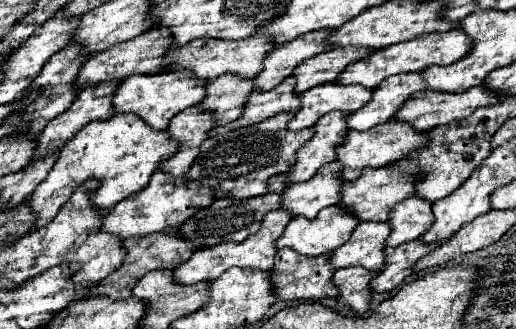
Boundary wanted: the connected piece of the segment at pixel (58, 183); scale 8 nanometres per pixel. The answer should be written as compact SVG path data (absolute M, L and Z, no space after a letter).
M114 113L112 119L88 123L88 127L80 129L80 133L76 133L76 137L60 149L60 157L56 159L52 171L28 197L32 211L38 215L34 229L48 225L62 209L62 205L72 197L74 189L88 179L100 181L98 191L92 193L94 205L100 211L112 209L122 199L142 191L150 183L150 177L158 165L176 155L178 149L180 143L174 141L168 131L154 131L148 127L148 123L132 113Z

